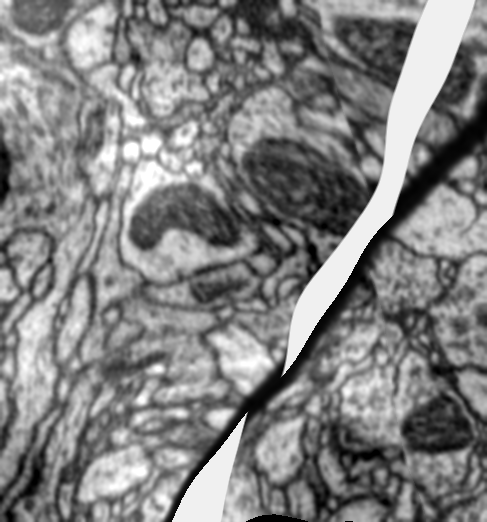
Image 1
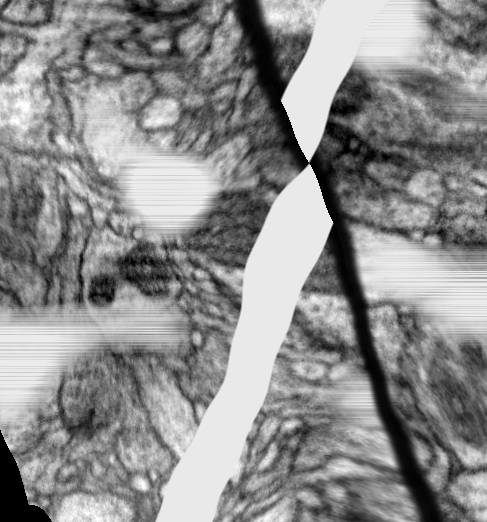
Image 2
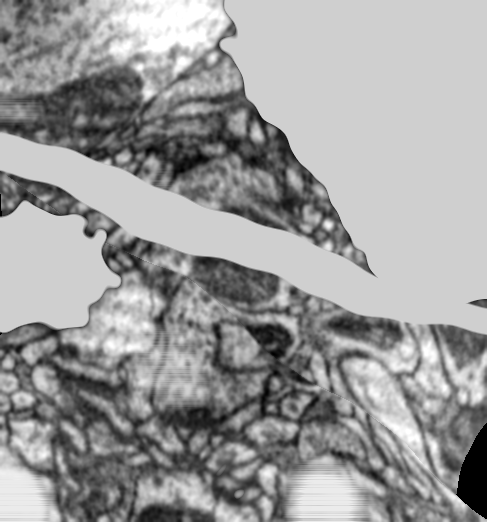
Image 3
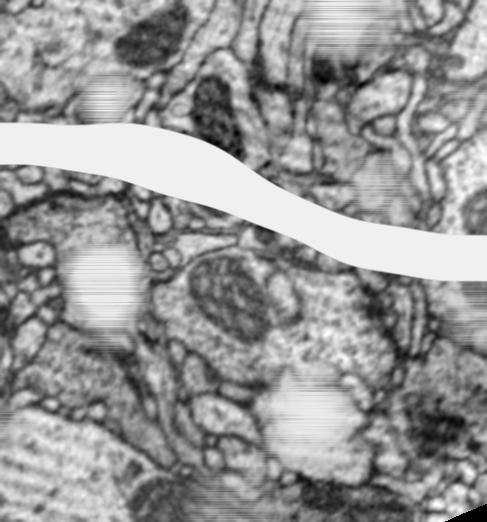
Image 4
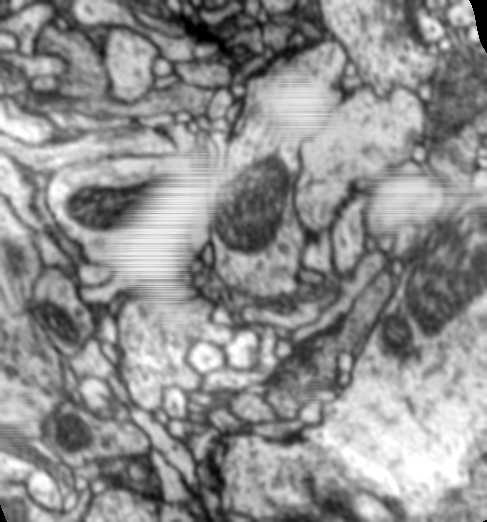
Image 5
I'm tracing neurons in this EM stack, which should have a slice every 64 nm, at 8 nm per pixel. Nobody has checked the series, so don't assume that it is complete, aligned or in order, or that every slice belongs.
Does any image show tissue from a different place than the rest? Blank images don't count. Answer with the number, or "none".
none

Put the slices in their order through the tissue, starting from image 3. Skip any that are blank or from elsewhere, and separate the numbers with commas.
3, 4, 5, 1, 2

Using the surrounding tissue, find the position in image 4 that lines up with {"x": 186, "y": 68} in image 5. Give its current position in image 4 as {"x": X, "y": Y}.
{"x": 380, "y": 150}

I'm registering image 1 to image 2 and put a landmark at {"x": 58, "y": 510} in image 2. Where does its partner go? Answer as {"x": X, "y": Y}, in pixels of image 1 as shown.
{"x": 86, "y": 482}

